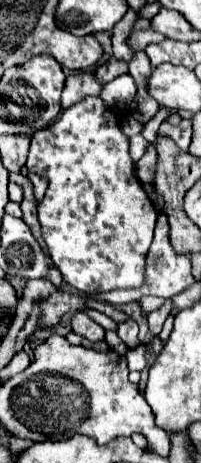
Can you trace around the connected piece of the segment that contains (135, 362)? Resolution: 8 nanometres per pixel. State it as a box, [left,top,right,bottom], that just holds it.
[126,345,146,372]

